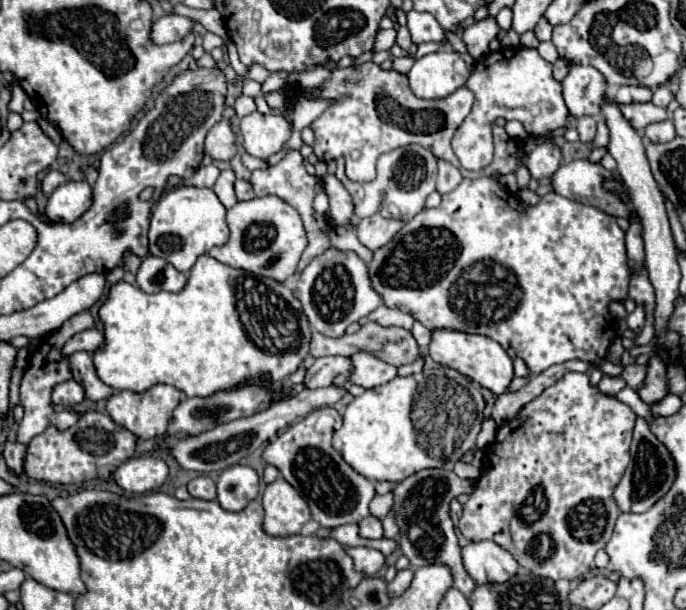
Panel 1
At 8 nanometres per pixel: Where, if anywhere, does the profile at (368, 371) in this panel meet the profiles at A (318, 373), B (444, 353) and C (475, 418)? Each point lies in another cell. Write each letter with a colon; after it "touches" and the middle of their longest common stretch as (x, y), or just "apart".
A: touches (350, 365)
B: apart
C: touches (381, 384)

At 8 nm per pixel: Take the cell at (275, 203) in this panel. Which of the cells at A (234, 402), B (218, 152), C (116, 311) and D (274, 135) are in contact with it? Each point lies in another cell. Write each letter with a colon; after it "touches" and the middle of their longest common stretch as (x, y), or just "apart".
A: apart
B: apart
C: touches (245, 270)
D: apart

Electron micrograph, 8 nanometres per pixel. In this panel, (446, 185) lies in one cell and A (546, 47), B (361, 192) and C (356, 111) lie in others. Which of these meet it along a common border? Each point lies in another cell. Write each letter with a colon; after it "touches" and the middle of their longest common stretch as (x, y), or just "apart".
A: apart
B: touches (437, 174)
C: touches (453, 165)

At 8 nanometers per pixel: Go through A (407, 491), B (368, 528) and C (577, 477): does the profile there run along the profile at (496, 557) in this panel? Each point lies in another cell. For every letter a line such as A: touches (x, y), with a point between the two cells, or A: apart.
A: touches (466, 569)
B: apart
C: touches (500, 546)

